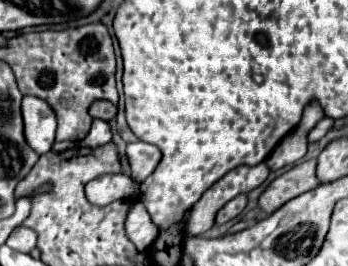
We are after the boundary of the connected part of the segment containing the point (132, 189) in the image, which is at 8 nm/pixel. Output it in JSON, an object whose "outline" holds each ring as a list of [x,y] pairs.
{"outline":[[[103,175],[85,186],[85,194],[93,205],[105,206],[117,199],[129,199],[139,195],[139,183],[125,175]]]}

